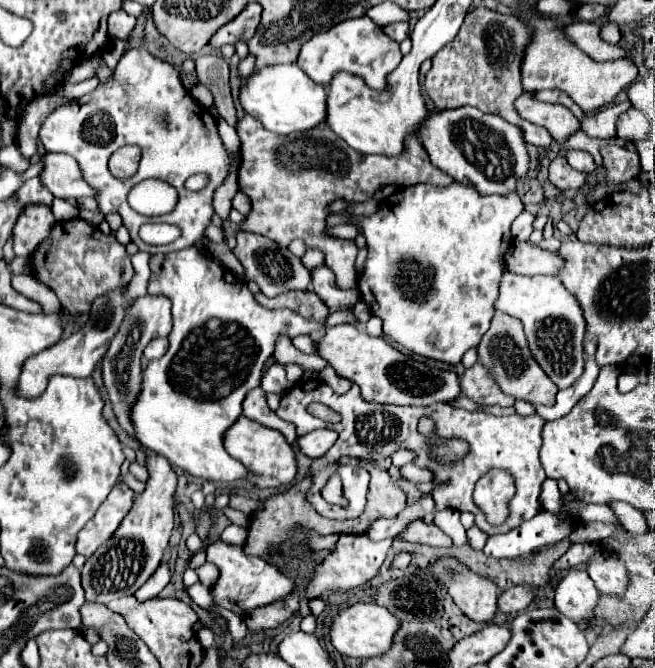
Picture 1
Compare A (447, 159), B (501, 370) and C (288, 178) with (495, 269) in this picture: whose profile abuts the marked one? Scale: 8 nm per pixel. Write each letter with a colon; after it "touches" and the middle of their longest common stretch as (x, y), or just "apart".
A: touches (482, 193)
B: touches (487, 330)
C: touches (426, 183)

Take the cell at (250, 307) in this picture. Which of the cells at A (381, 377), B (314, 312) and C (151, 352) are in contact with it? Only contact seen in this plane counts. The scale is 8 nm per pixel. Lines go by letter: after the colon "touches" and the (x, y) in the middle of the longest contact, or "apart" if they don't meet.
A: touches (336, 325)
B: touches (292, 311)
C: touches (164, 353)

